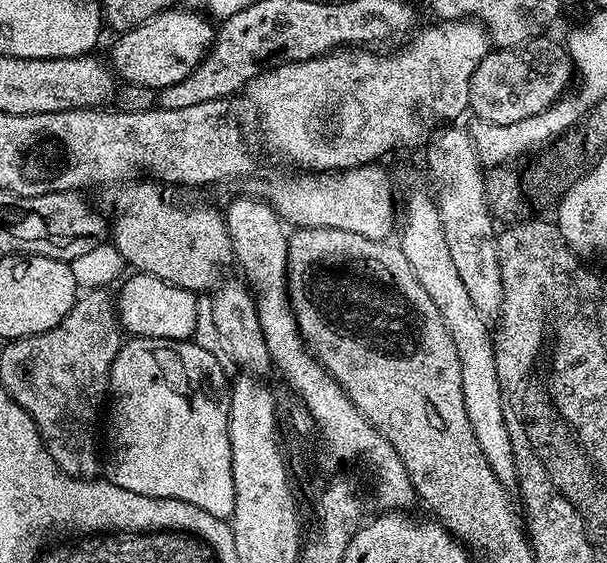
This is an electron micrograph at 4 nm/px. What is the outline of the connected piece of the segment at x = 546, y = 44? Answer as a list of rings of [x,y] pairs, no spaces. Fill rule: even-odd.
[[[541,35],[523,47],[489,51],[470,79],[468,103],[471,112],[476,112],[475,116],[481,121],[499,125],[518,123],[546,111],[559,97],[563,97],[573,77],[567,48],[561,42],[559,45],[551,41],[548,35]]]

